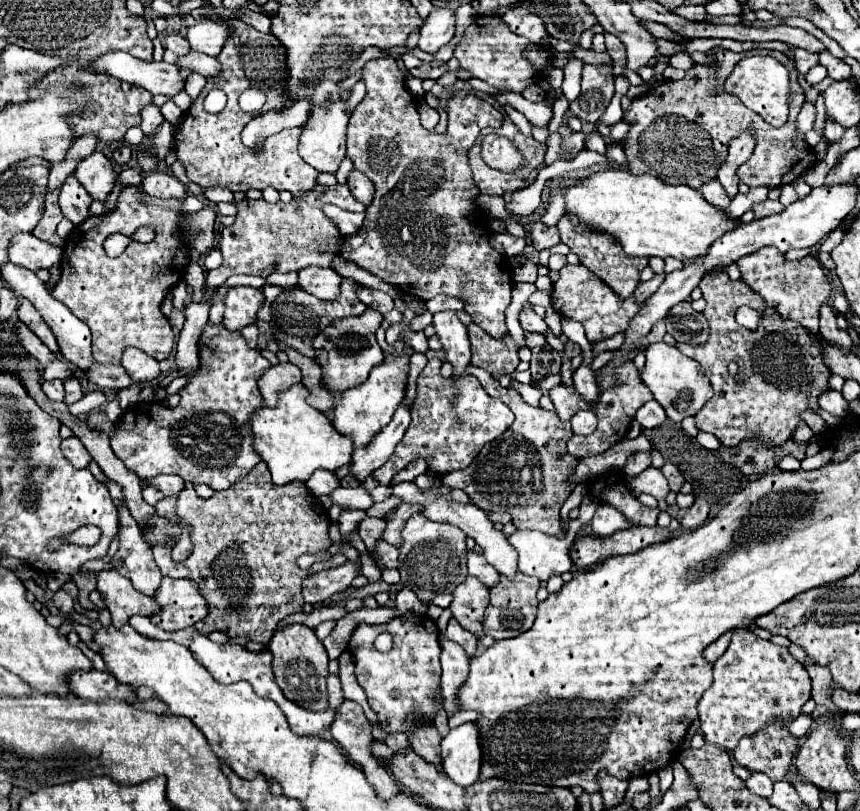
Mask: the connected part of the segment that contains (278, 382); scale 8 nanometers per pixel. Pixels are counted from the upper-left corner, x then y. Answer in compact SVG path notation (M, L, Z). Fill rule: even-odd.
M277 364L267 370L267 374L259 380L259 390L263 394L263 402L267 406L277 406L279 394L289 390L293 384L301 382L301 370L293 364Z

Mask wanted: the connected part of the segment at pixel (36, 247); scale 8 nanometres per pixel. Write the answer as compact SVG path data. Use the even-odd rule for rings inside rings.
M29 232L15 234L15 238L11 238L11 244L9 244L9 260L33 272L59 264L61 256L63 256L61 246L43 242Z

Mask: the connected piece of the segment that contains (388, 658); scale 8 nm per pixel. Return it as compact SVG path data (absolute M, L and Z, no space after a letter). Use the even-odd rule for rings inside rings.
M405 614L379 626L361 624L351 636L349 650L355 658L357 682L365 690L367 702L371 710L377 714L379 724L383 726L385 732L407 734L419 722L433 722L435 714L441 708L435 702L441 678L441 644L437 624L427 614ZM381 632L389 632L393 636L393 646L389 652L375 650L373 642L375 636L379 636Z

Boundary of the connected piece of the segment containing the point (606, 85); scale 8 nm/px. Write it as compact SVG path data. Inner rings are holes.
M585 66L581 94L569 110L583 122L597 122L613 98L613 82L609 66Z

